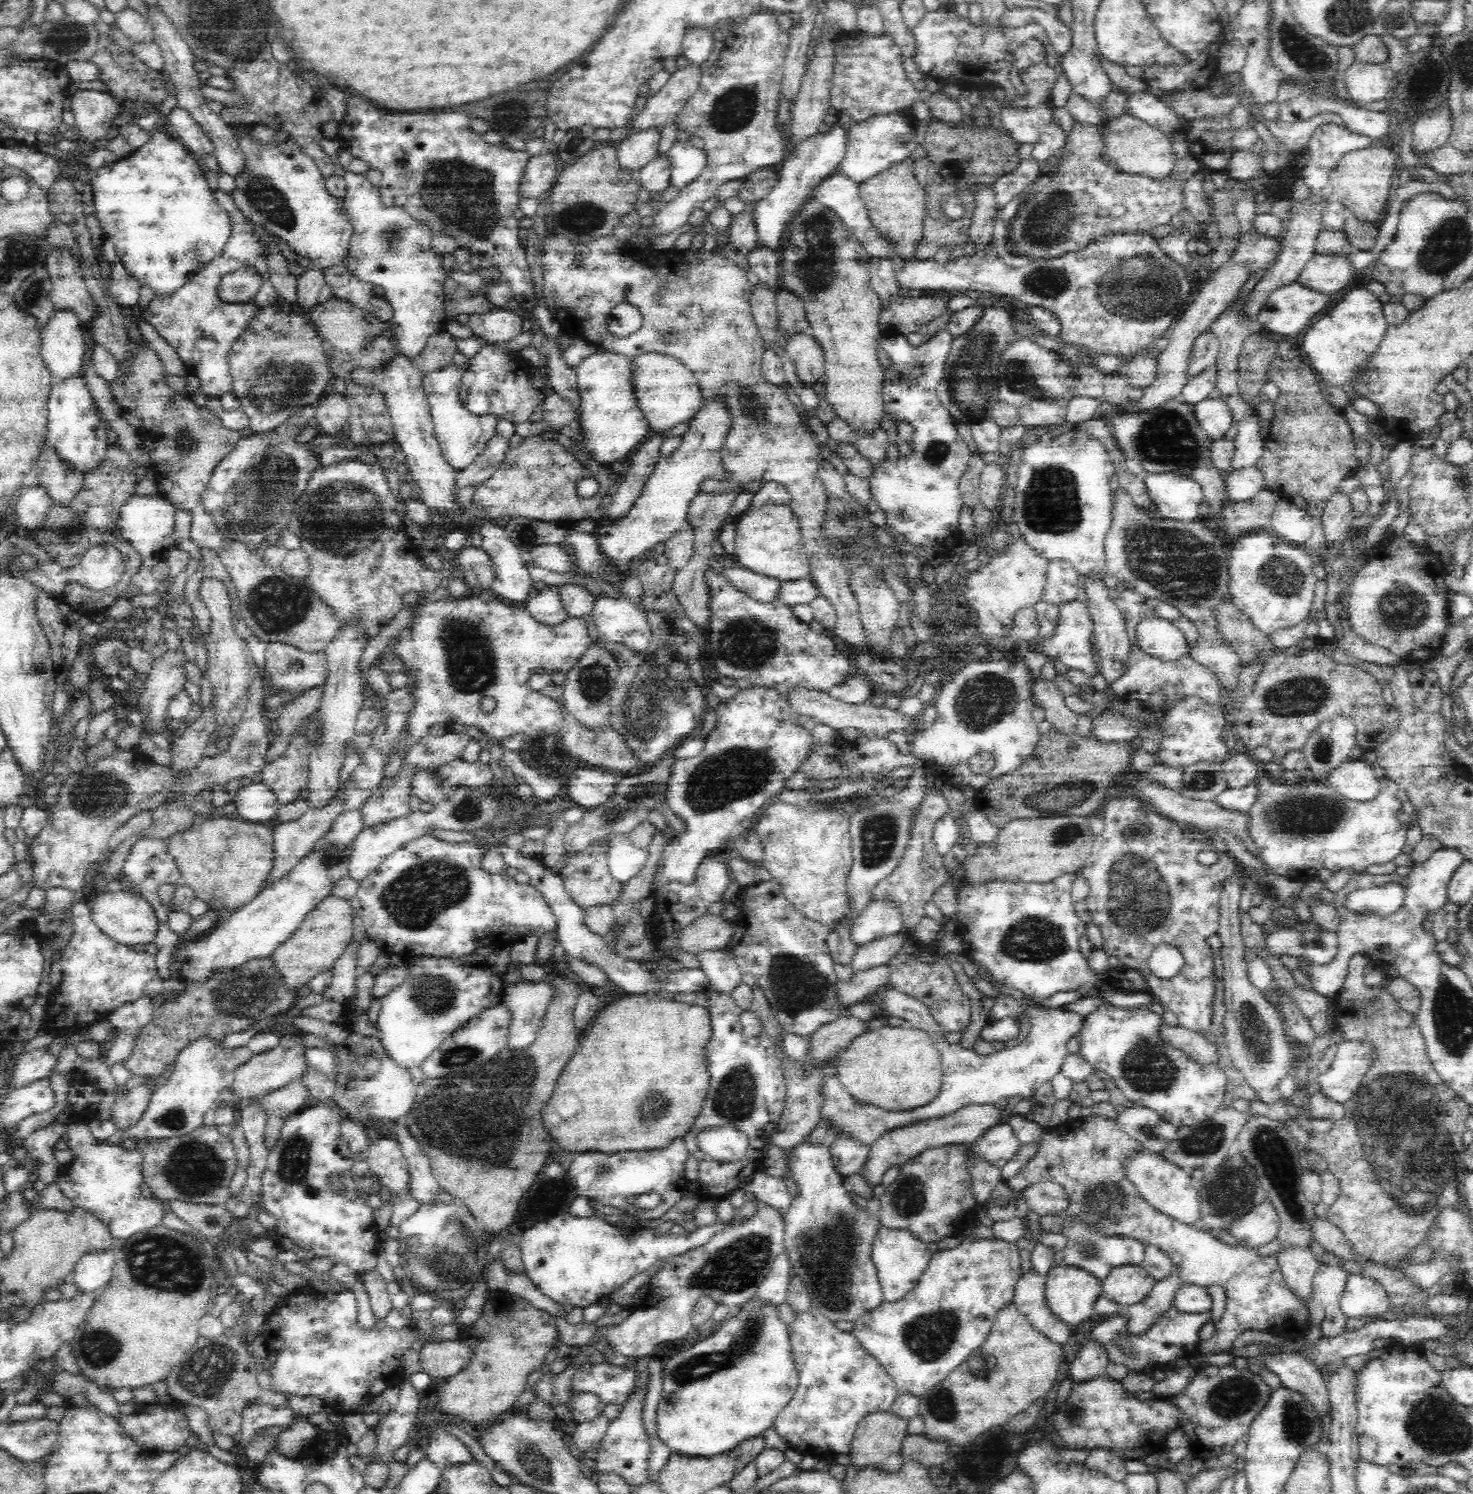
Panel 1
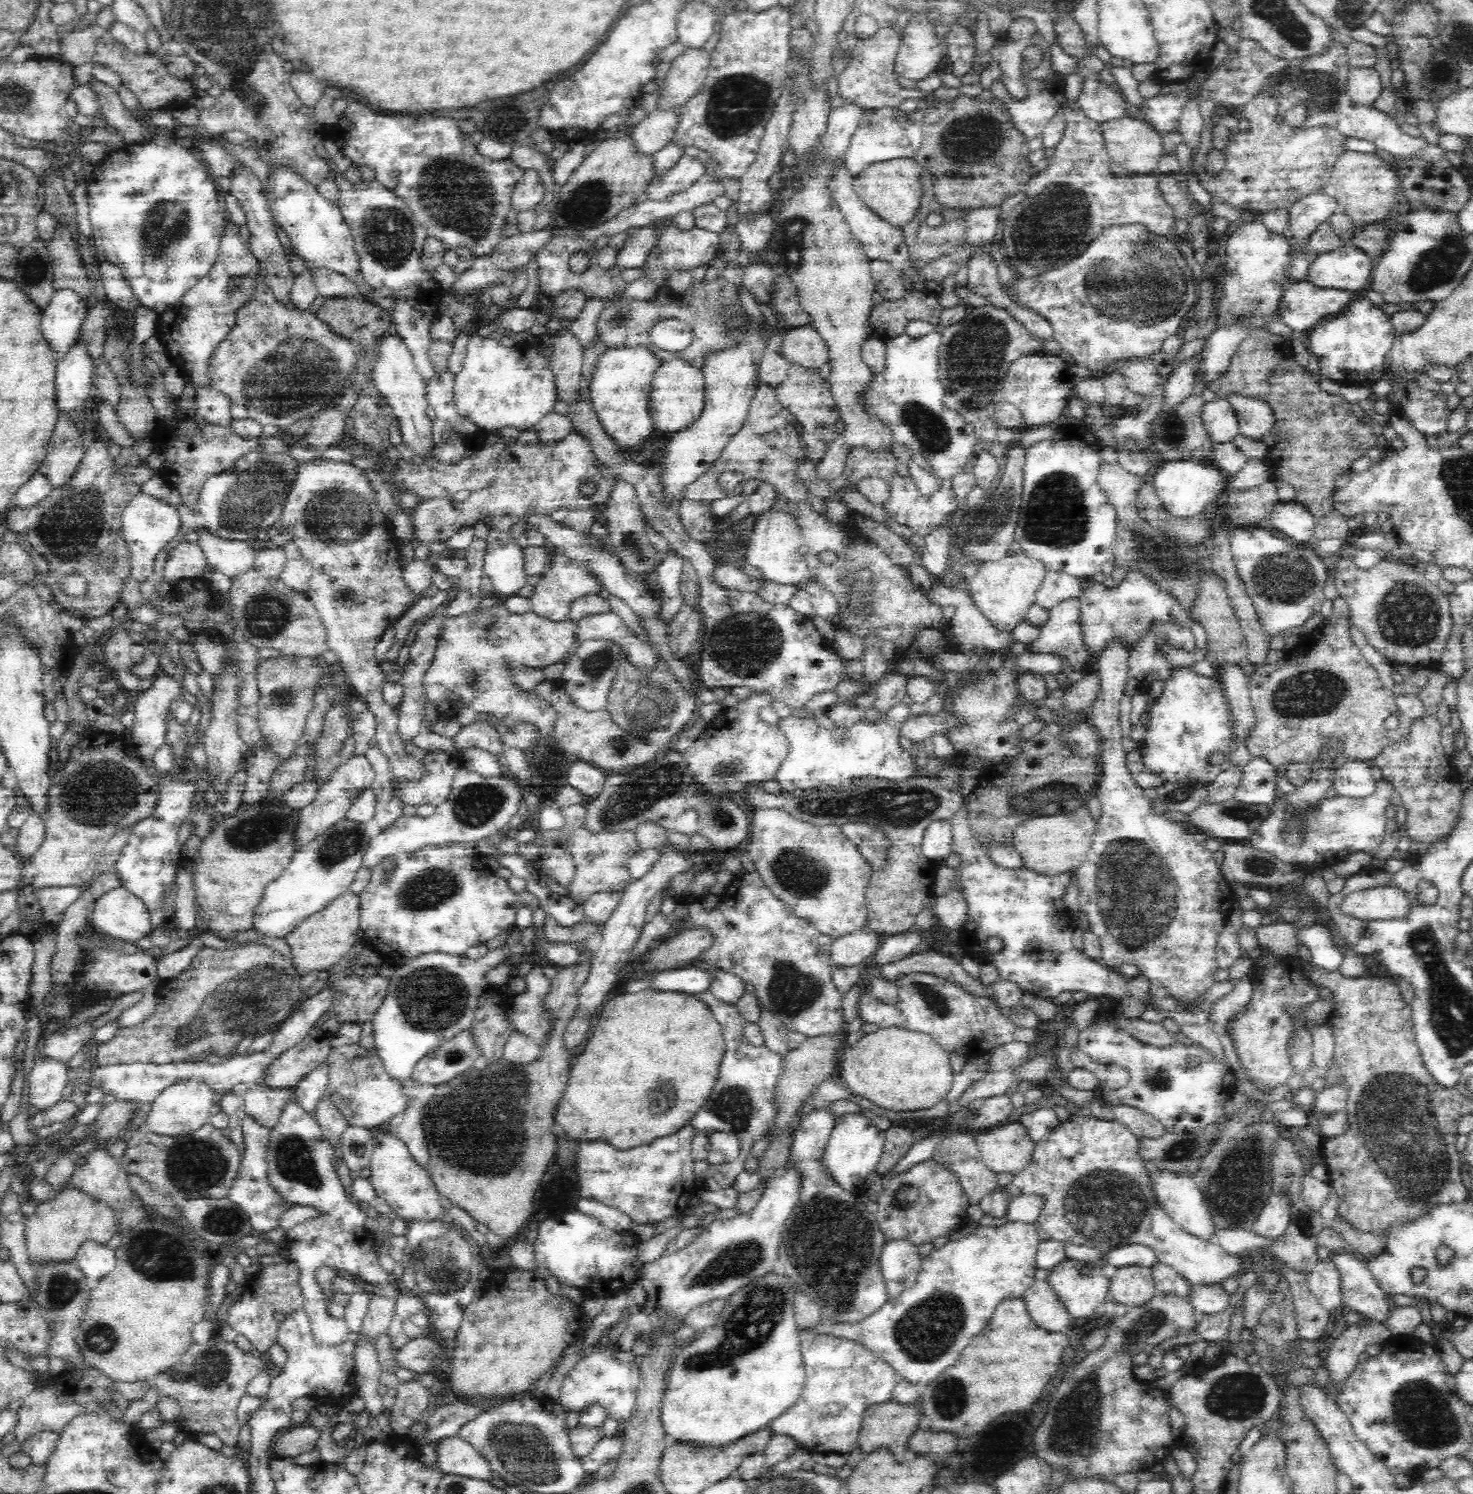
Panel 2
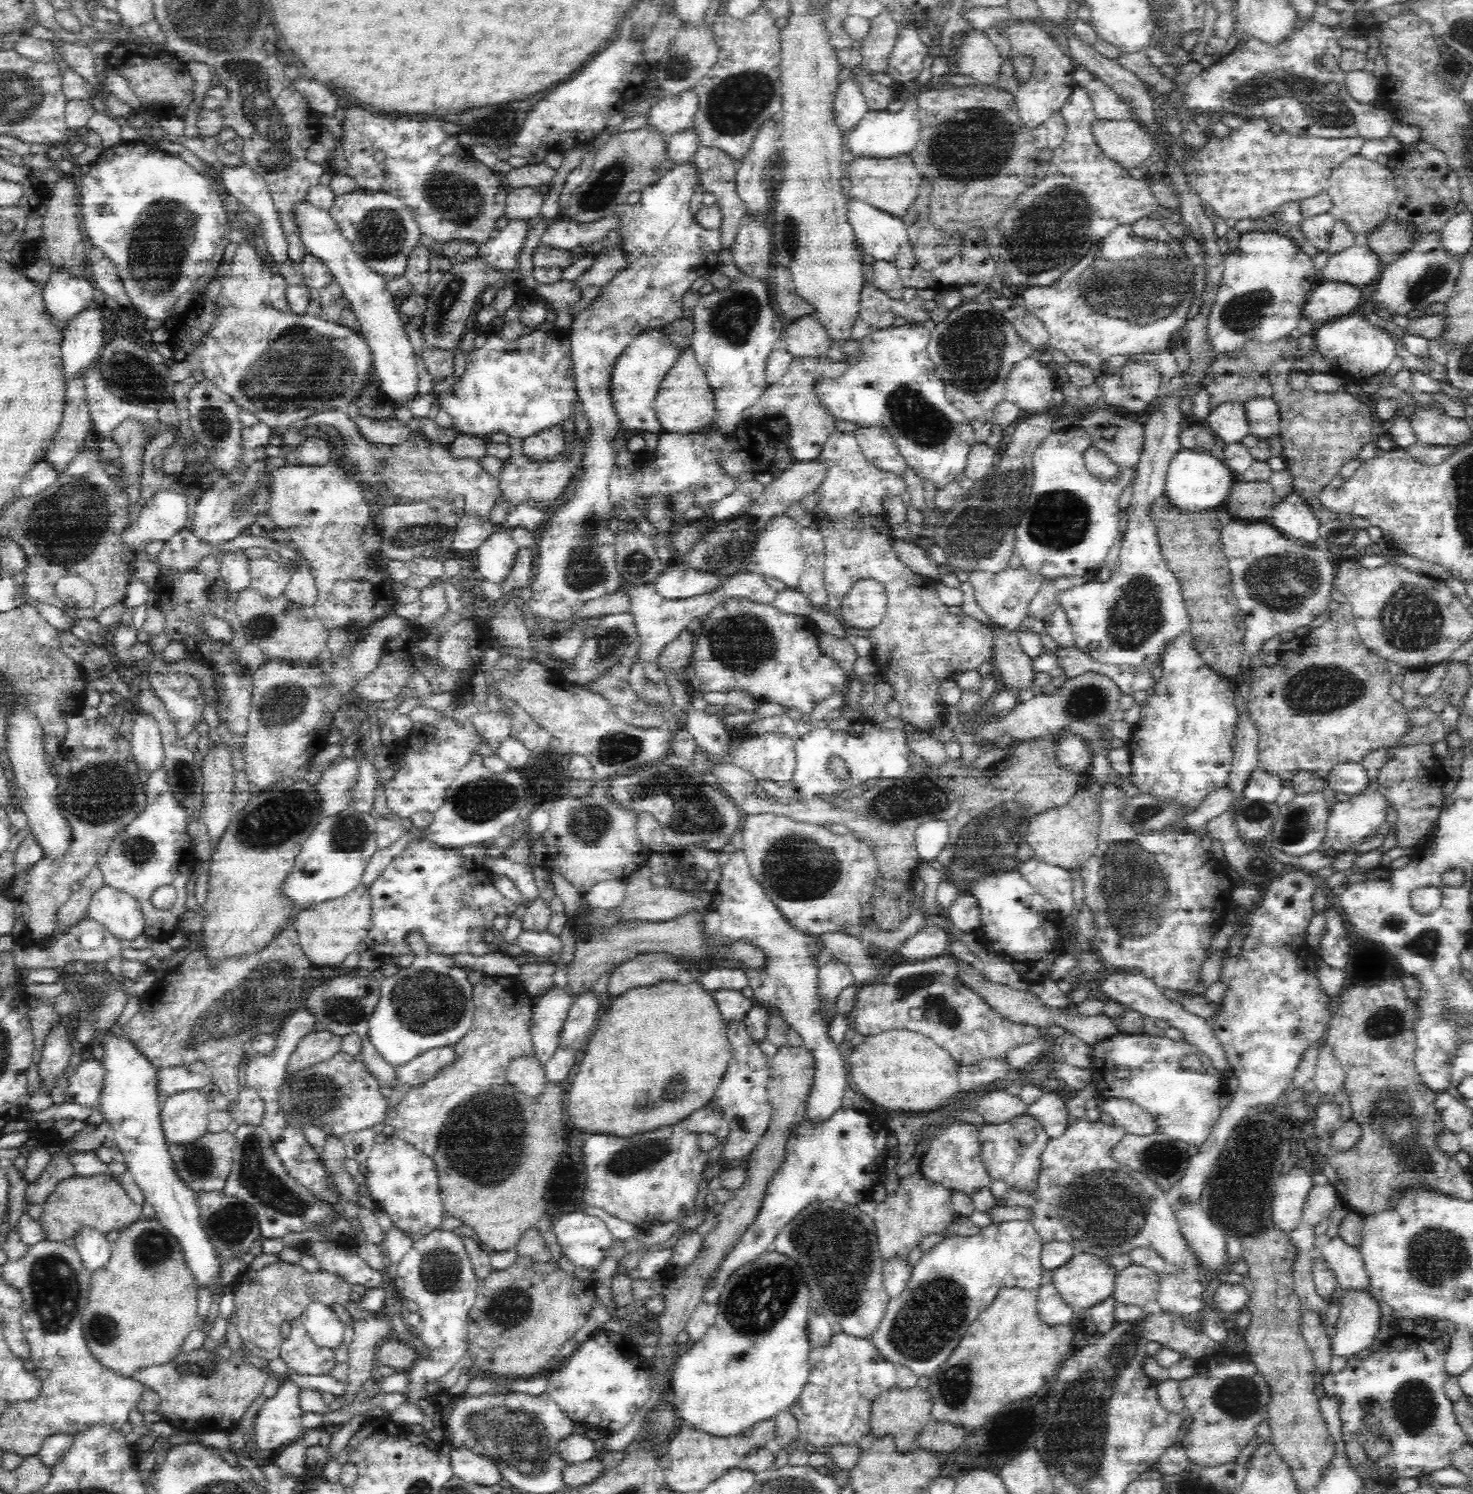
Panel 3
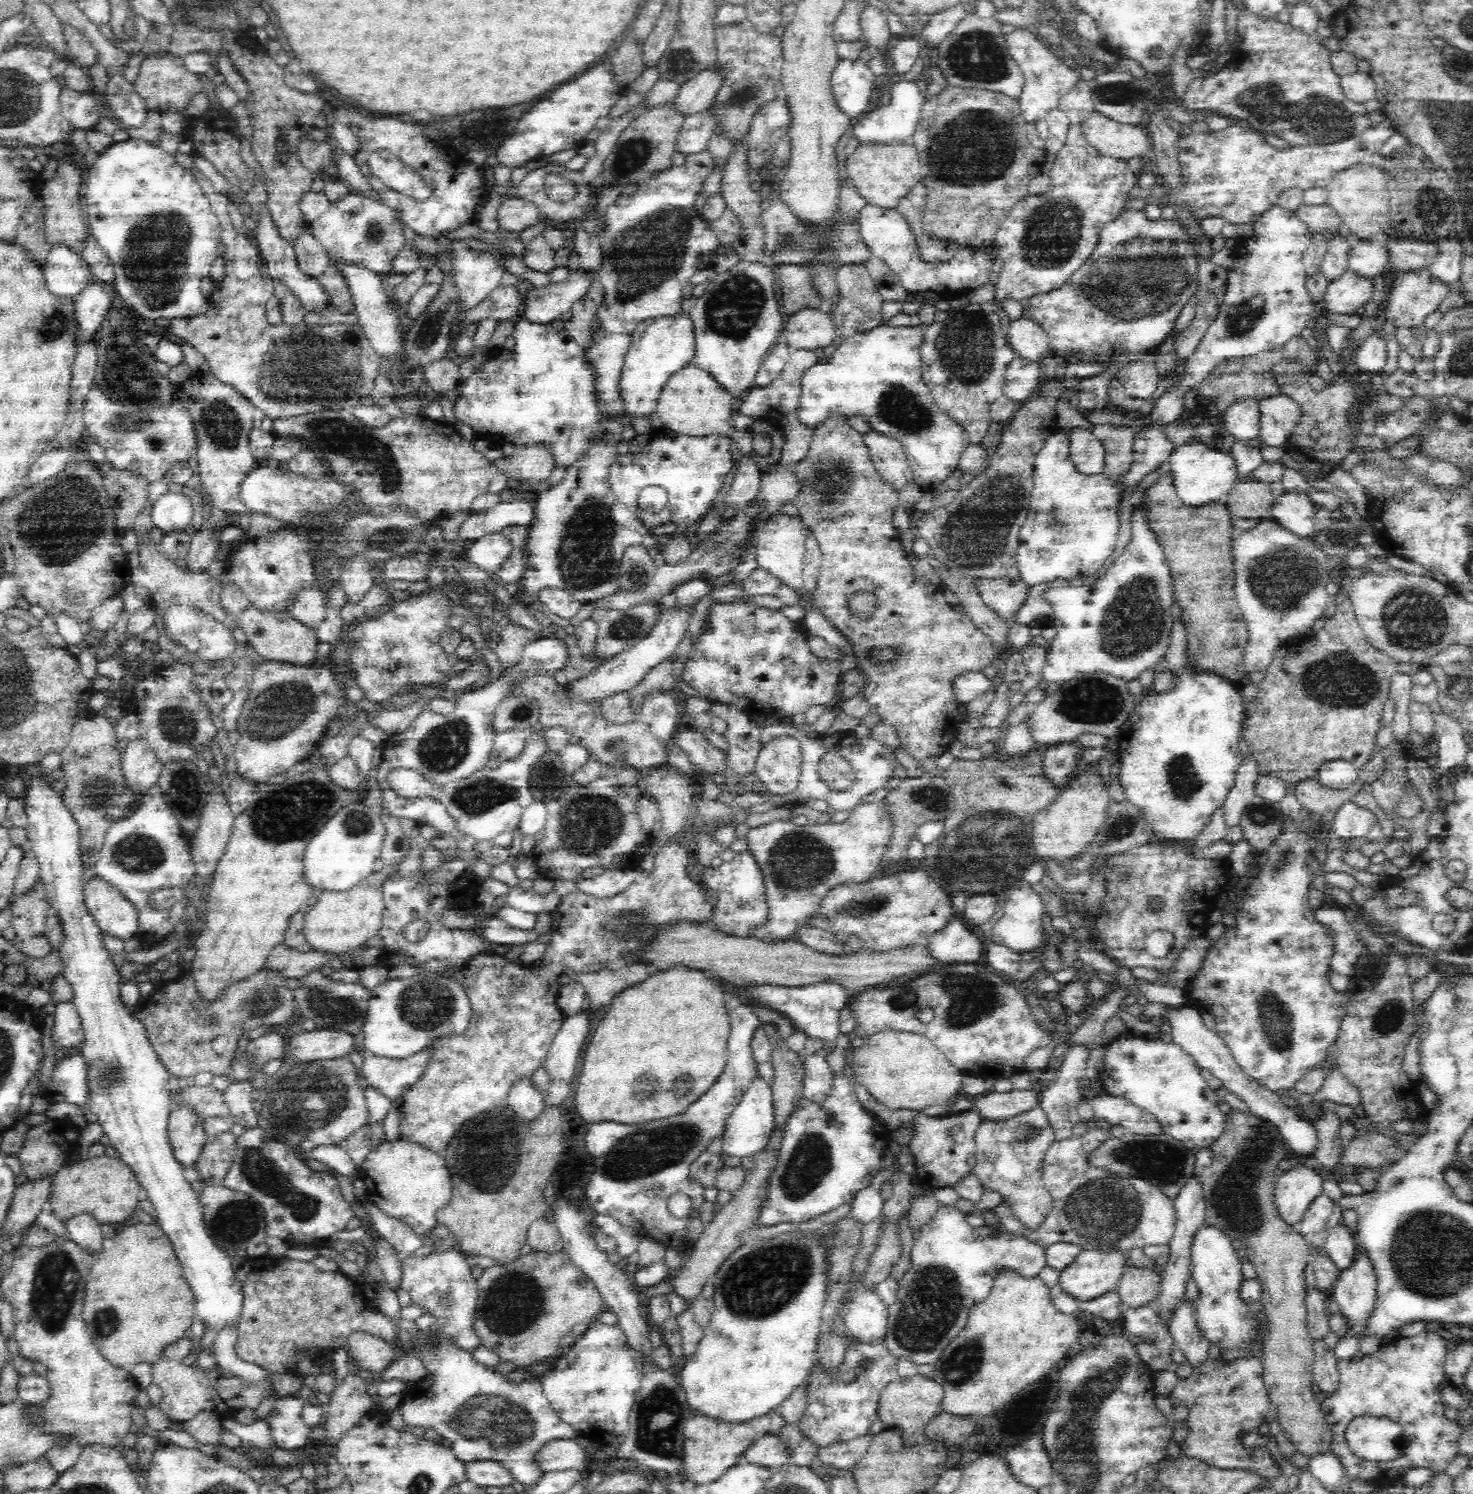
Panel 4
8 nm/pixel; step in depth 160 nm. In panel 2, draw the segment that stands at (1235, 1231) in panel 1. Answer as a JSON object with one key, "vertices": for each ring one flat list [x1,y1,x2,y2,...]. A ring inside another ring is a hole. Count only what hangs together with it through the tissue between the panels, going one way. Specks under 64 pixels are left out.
{"vertices":[[1272,1193,1256,1215,1251,1230,1262,1238,1278,1238,1289,1223,1289,1200,1283,1194]]}

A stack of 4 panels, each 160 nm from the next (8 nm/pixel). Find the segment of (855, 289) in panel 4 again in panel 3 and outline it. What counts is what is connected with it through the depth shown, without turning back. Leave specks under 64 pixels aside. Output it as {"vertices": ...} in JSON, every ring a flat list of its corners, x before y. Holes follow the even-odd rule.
{"vertices":[[868,264,862,268,865,274,865,286,860,301,860,312,852,328,852,339,860,341,882,329,896,327,894,318,904,318,907,322,924,322,930,320,930,311,924,308,924,300,914,298,911,302,893,300,877,290,867,280]]}

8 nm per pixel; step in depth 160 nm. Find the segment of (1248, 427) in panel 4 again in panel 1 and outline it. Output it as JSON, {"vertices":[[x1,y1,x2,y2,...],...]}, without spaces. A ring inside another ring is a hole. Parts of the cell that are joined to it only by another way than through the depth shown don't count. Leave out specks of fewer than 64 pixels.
{"vertices":[[1220,398,1206,399,1194,406,1194,416,1202,431,1213,441,1225,439,1234,424,1230,407]]}

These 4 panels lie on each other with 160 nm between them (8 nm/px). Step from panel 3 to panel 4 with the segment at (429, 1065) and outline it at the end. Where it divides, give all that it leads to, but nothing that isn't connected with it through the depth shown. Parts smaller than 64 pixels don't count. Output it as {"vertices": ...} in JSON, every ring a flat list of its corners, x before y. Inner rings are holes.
{"vertices":[[432,1046,399,1061,376,1056,364,1048,362,1048,362,1056,364,1059,360,1071,364,1084,376,1087,394,1102,403,1097,407,1087,422,1078,432,1058]]}

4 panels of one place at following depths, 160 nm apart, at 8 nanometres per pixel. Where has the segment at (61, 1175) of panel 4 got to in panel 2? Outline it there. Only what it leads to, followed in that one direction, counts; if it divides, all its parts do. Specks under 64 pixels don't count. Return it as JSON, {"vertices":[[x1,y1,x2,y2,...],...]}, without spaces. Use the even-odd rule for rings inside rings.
{"vertices":[[66,1188,46,1200,38,1203,32,1215,25,1217,24,1239,28,1261,37,1268,48,1266,48,1262,68,1265,75,1261,76,1254,84,1242,96,1242,108,1245,117,1234,115,1214,101,1202,96,1202,76,1189]]}

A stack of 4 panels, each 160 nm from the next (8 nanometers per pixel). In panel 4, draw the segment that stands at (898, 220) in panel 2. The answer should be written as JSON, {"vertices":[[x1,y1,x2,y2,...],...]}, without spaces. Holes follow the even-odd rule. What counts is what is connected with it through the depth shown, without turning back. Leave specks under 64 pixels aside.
{"vertices":[[910,142,904,144,860,144,856,151,847,158,847,182,856,188,856,193,866,200,867,204,876,207,896,209,902,198,906,197,912,188,922,181,918,152]]}

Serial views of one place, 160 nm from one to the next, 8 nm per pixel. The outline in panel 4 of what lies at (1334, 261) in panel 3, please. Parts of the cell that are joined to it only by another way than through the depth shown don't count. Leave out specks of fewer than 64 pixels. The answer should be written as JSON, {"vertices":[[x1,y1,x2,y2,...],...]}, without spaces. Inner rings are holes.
{"vertices":[[1382,238,1359,240,1350,249,1347,271,1358,277,1374,279,1388,269,1388,253]]}

